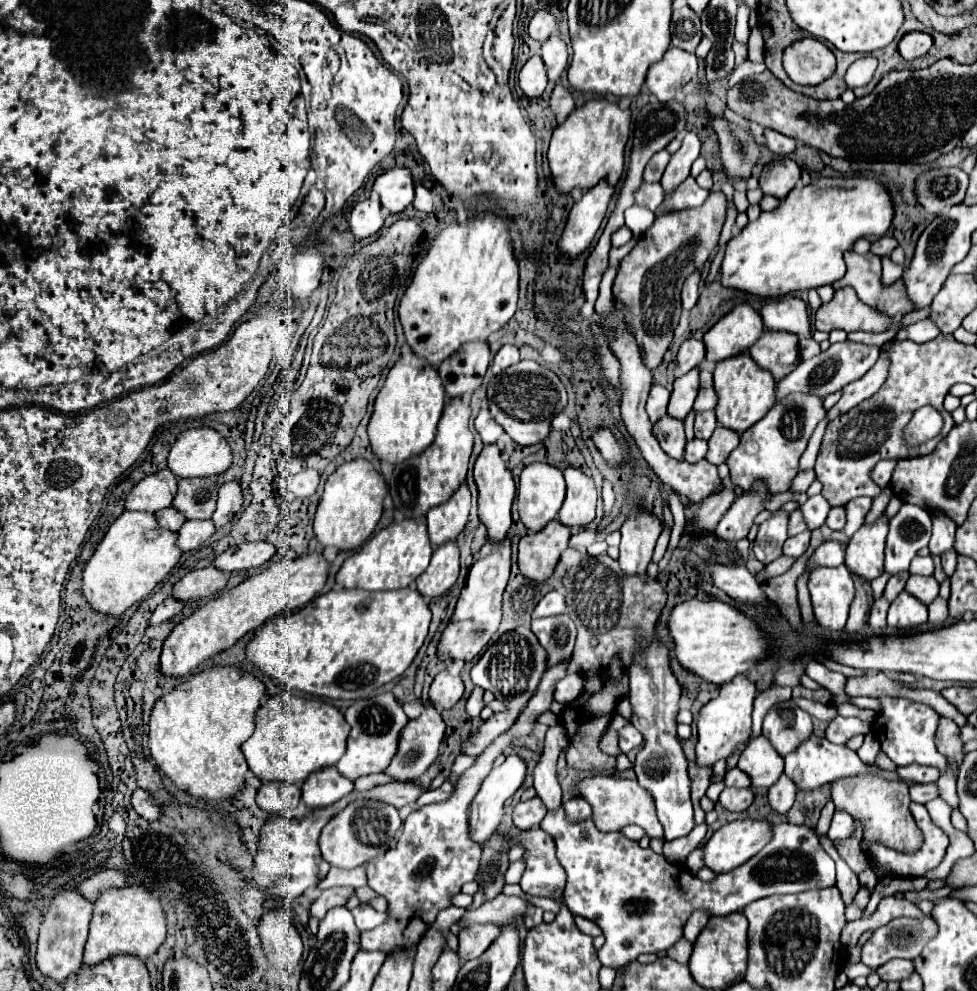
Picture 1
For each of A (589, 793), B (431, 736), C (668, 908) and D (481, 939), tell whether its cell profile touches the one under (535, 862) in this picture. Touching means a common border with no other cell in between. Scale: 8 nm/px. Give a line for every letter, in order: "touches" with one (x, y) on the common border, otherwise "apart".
A: apart
B: apart
C: touches (557, 858)
D: apart

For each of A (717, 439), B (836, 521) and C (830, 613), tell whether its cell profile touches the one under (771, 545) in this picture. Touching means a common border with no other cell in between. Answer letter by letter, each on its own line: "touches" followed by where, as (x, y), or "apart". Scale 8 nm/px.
A: apart
B: apart
C: apart

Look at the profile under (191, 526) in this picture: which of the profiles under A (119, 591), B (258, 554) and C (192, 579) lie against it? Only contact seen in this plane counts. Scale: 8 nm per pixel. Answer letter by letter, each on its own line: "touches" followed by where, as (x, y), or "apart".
A: touches (177, 542)
B: apart
C: apart

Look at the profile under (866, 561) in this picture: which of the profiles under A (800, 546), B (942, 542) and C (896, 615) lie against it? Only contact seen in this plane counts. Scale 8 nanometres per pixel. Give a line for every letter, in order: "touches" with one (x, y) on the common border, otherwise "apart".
A: apart
B: apart
C: apart

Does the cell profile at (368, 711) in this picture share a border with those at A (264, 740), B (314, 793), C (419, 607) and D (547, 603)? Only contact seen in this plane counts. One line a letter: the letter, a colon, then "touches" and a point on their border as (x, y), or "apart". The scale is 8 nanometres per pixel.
A: touches (346, 739)
B: touches (342, 774)
C: touches (367, 697)
D: apart

